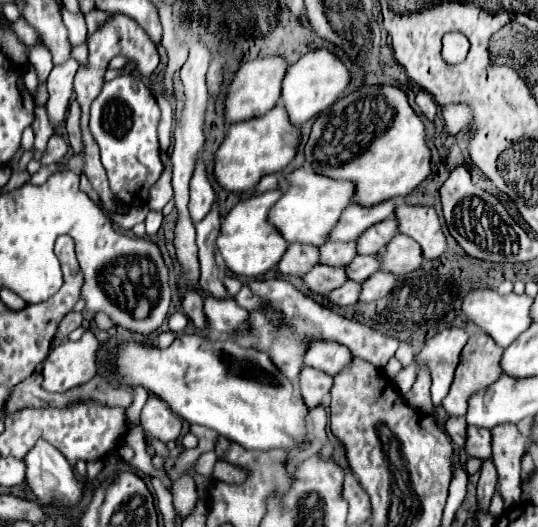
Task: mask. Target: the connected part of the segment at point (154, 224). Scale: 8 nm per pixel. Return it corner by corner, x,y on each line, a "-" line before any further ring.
150,210
146,220
144,220
144,224
146,224
146,234
154,236
160,230
160,226
162,226
162,214
156,212
156,210

